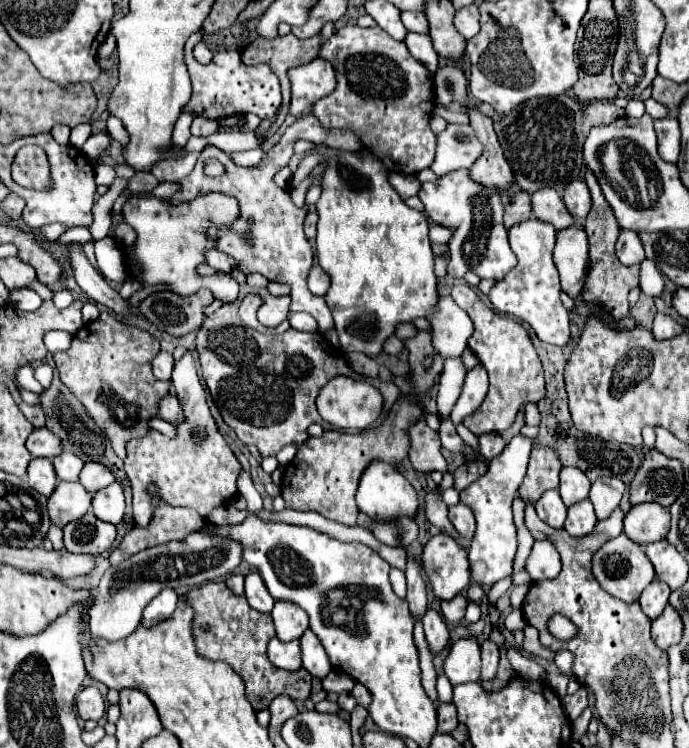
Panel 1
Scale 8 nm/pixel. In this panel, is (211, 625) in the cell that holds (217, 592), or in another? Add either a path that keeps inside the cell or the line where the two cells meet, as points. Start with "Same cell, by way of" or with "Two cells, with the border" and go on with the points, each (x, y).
Same cell, by way of (214, 609)

